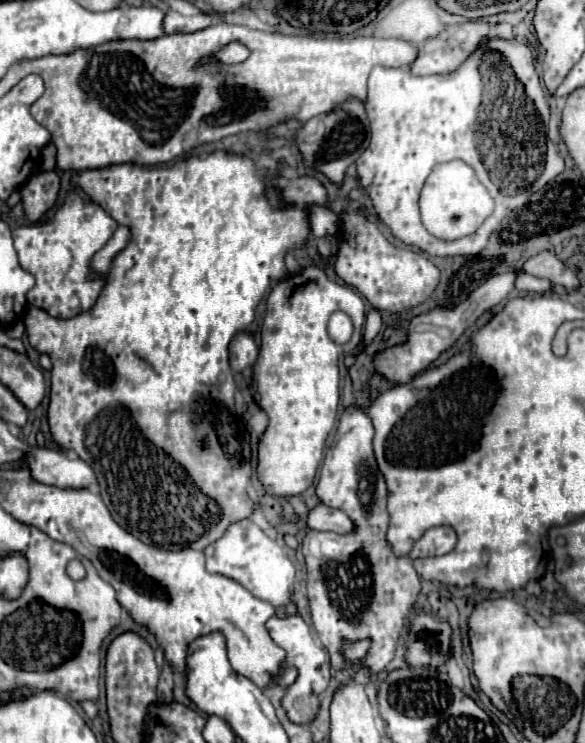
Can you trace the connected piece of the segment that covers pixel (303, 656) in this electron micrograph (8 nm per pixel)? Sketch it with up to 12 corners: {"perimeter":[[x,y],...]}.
{"perimeter":[[300,617],[268,629],[298,669],[282,707],[292,723],[312,723],[330,683],[328,653]]}

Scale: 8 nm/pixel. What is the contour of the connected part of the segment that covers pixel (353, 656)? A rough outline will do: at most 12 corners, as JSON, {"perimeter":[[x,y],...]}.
{"perimeter":[[370,639],[342,641],[346,663],[362,661]]}

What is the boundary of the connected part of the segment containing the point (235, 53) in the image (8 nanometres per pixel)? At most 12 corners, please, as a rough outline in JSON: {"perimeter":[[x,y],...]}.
{"perimeter":[[238,42],[218,51],[216,59],[226,63],[244,61],[250,51]]}

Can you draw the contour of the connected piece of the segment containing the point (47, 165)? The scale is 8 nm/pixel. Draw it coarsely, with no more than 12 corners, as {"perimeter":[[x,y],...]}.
{"perimeter":[[48,143],[42,149],[42,169],[56,167],[56,147]]}

